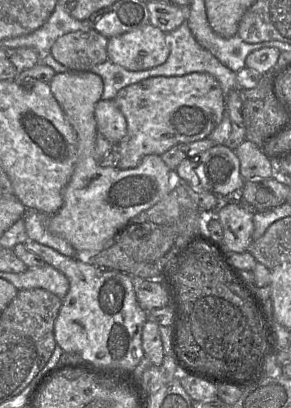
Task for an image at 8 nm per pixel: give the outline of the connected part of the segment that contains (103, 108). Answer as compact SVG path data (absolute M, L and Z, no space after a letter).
M100 100L94 110L97 133L114 146L127 134L127 121L113 100Z

